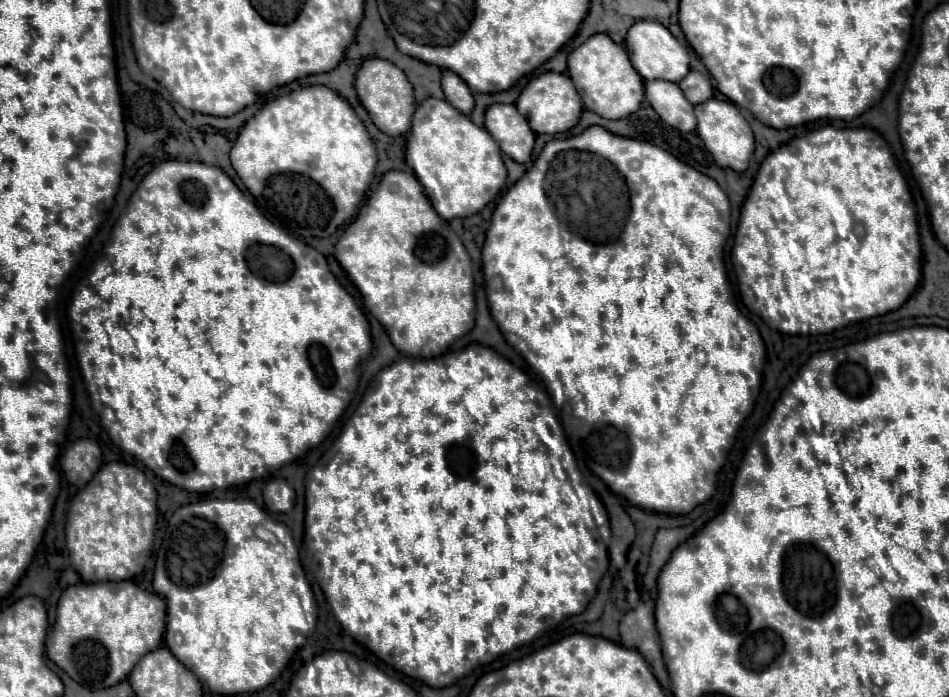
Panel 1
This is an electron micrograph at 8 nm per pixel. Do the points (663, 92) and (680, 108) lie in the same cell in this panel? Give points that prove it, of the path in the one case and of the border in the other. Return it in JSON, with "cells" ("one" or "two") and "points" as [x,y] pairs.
{"cells":"one","points":[[672,103]]}

